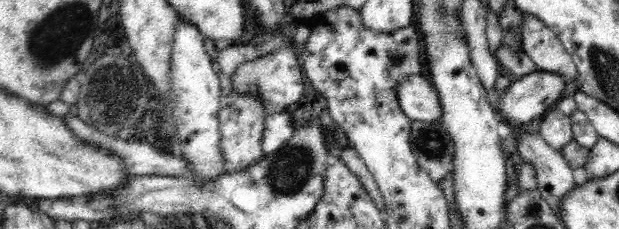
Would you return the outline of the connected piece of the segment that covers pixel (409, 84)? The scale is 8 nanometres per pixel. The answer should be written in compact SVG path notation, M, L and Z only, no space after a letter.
M422 76L404 79L398 89L400 107L408 119L436 123L442 120L442 102L436 88Z

